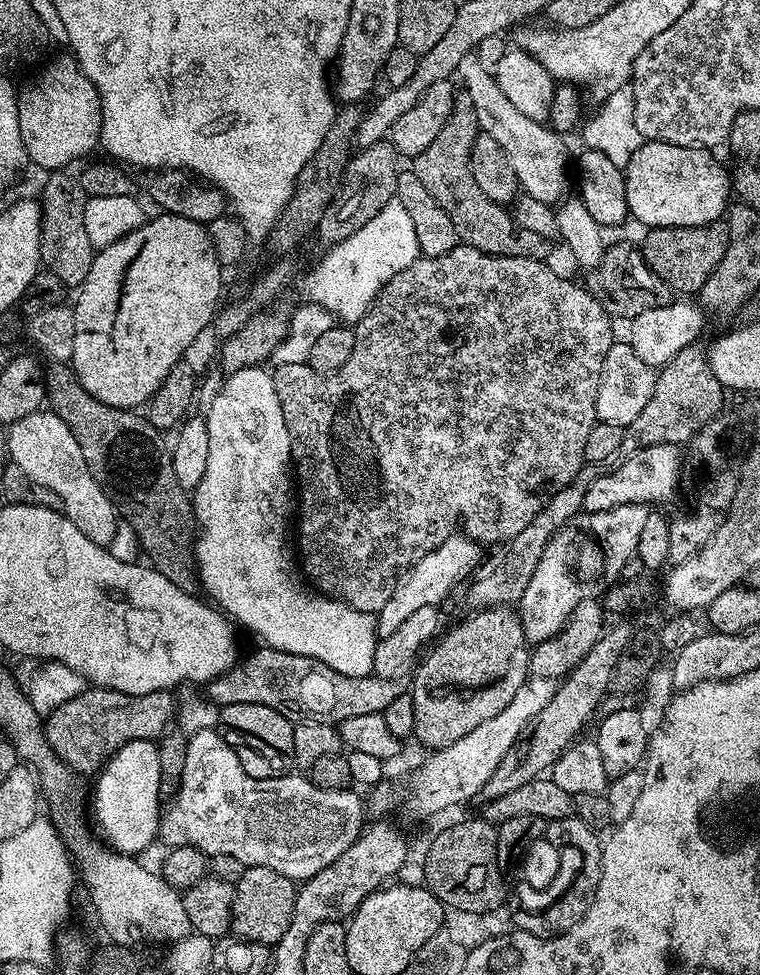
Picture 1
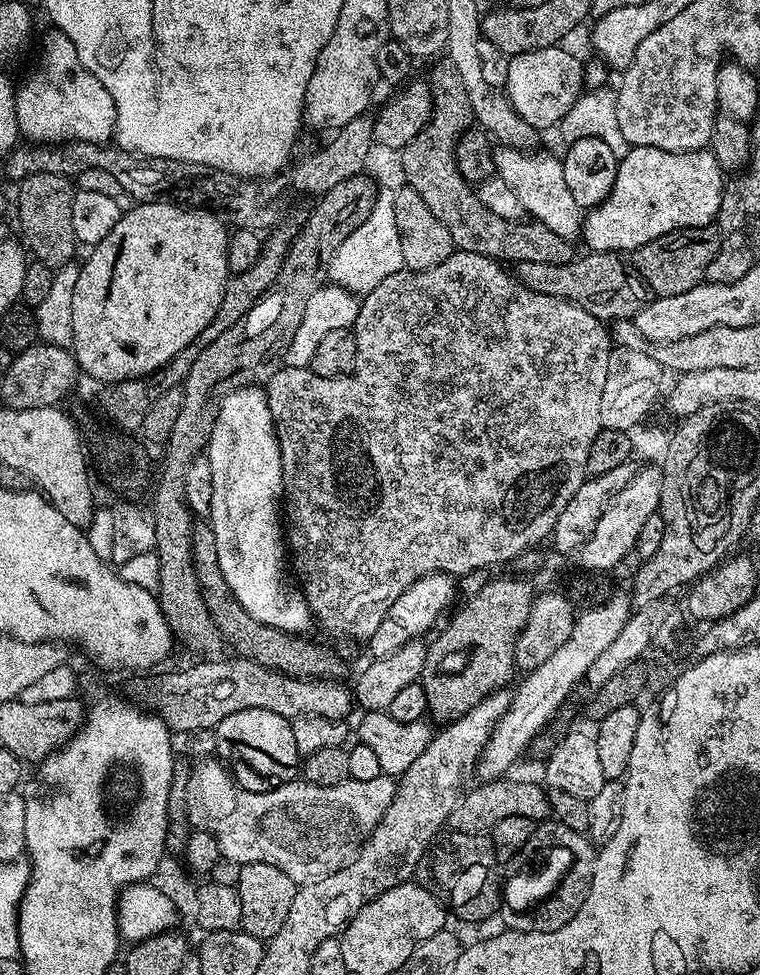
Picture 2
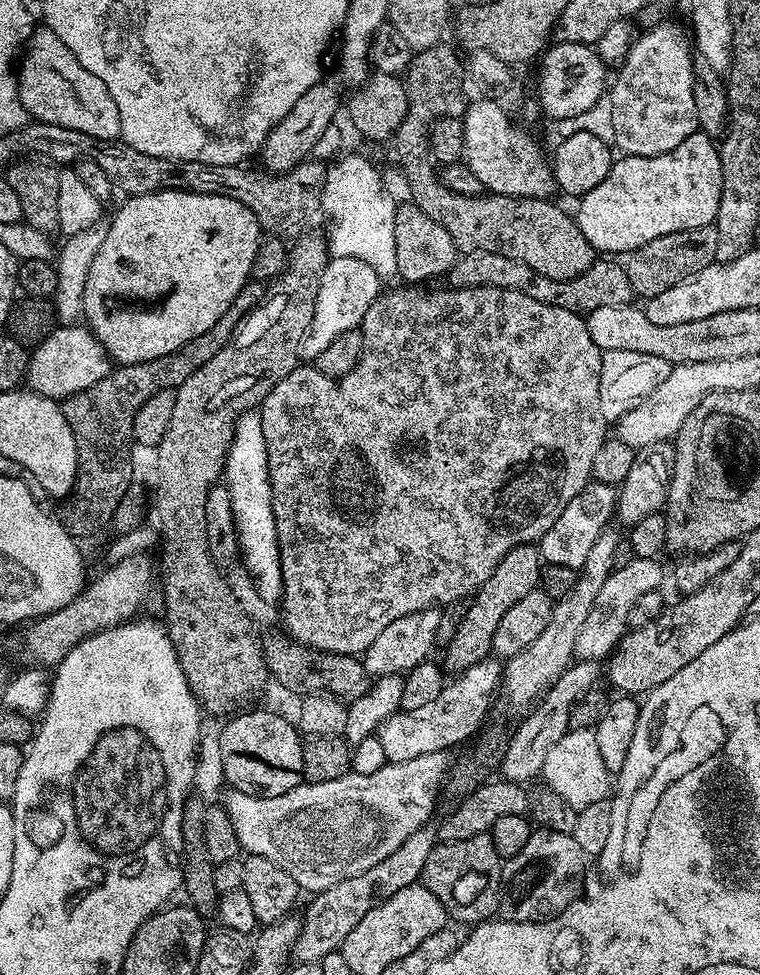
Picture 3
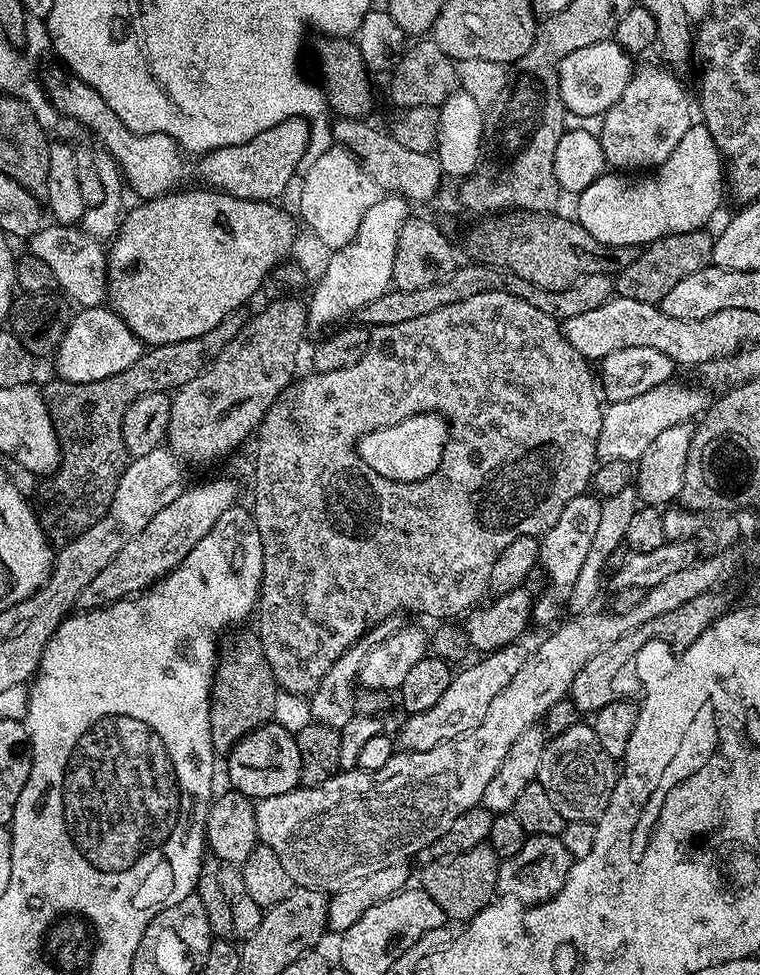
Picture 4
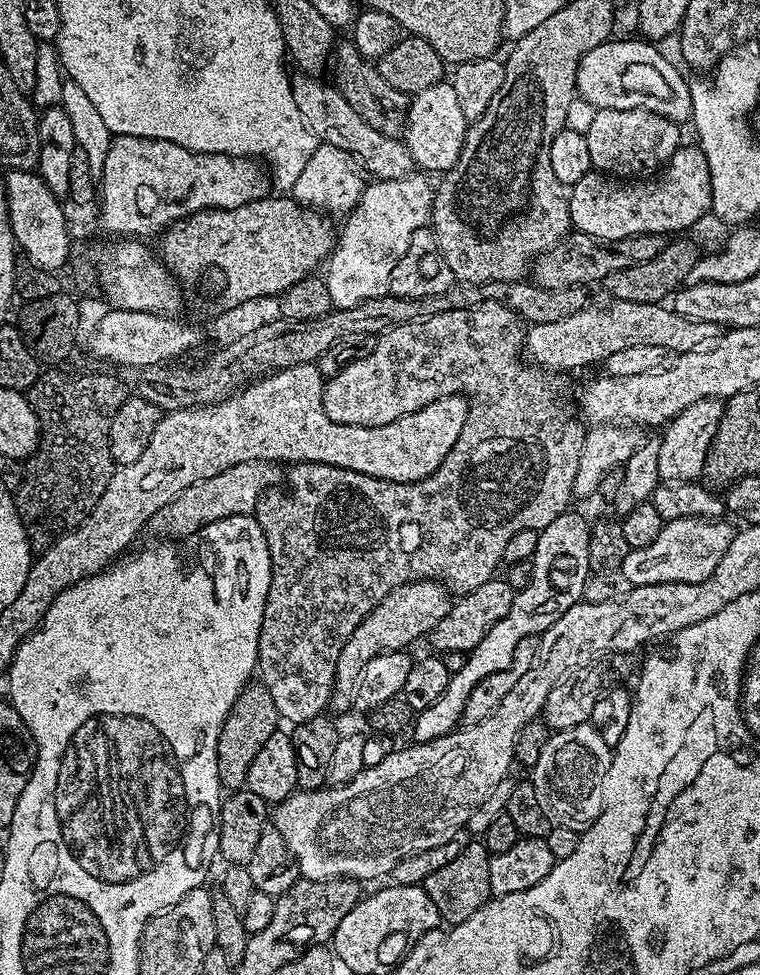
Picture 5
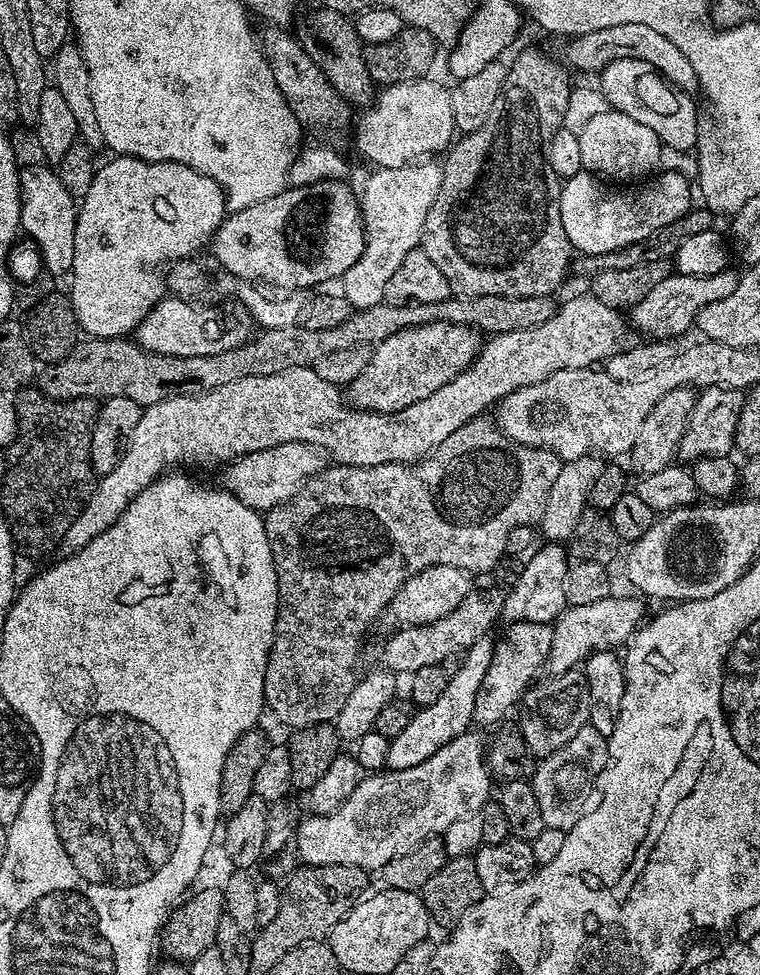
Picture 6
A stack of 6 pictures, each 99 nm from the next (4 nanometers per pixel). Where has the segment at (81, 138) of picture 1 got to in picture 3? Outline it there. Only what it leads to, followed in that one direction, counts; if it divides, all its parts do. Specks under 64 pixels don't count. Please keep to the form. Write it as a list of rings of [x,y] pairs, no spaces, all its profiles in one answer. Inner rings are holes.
[[[37,27],[29,36],[18,64],[18,87],[21,104],[33,121],[82,130],[82,134],[90,134],[95,140],[115,141],[120,136],[118,106],[110,98],[106,82],[90,74],[52,28]]]

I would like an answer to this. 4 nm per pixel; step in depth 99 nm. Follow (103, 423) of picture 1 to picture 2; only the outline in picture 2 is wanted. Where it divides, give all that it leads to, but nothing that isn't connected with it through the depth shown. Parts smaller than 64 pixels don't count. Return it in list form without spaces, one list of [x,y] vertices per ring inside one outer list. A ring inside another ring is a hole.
[[[200,522],[192,530],[192,561],[198,574],[198,586],[202,590],[202,598],[206,602],[206,610],[210,610],[210,618],[218,626],[221,637],[232,643],[237,657],[253,660],[275,672],[287,676],[303,676],[306,680],[338,680],[343,681],[348,668],[340,656],[327,652],[320,644],[312,640],[304,640],[303,635],[283,632],[274,626],[266,626],[258,622],[258,618],[250,618],[240,603],[232,597],[230,586],[226,586],[226,578],[222,578],[222,570],[218,566],[218,550],[211,523]]]

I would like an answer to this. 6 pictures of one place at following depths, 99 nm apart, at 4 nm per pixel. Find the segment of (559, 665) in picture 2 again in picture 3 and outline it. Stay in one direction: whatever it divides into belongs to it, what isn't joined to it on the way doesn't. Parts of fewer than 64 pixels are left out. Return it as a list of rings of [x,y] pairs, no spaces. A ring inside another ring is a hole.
[[[632,558],[629,561],[629,564],[621,563],[613,568],[610,578],[602,582],[602,590],[598,590],[598,598],[594,598],[594,606],[590,614],[586,614],[586,622],[582,622],[582,630],[578,630],[578,638],[574,638],[574,653],[579,659],[590,660],[600,658],[603,652],[611,653],[629,631],[628,619],[631,618],[632,611],[637,611],[642,596],[652,596],[655,588],[663,582],[664,572],[660,569],[659,559]]]

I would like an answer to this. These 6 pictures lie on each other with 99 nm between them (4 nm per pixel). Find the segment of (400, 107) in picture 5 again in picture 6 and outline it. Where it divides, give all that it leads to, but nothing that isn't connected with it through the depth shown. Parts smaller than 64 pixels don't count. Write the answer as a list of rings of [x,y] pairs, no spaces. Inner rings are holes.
[[[319,6],[313,7],[313,12],[308,12],[299,17],[294,24],[294,35],[300,44],[305,48],[306,54],[317,63],[317,66],[322,70],[322,74],[329,80],[330,86],[337,91],[348,104],[352,106],[367,106],[374,99],[374,81],[370,78],[370,74],[364,65],[364,53],[358,34],[356,33],[356,25],[345,13],[335,12],[329,8]]]

